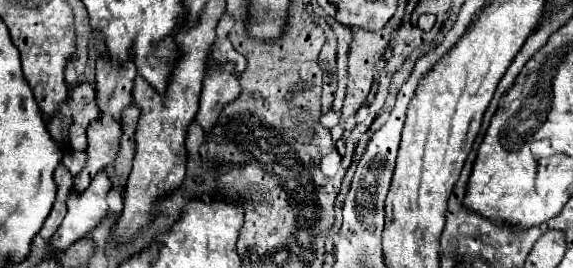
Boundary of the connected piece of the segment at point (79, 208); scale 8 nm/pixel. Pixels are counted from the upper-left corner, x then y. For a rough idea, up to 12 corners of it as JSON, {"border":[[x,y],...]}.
{"border":[[102,169],[88,189],[68,195],[52,237],[68,249],[106,215],[112,181]]}

